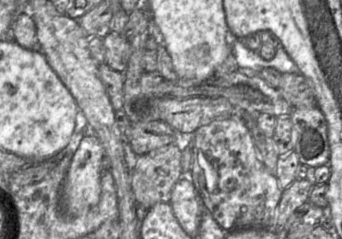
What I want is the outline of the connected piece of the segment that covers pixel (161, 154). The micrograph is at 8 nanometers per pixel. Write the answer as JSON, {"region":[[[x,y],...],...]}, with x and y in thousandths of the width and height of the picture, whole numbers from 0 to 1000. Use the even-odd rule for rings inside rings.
{"region":[[[506,598],[406,649],[386,711],[386,795],[404,858],[436,879],[462,845],[491,849],[515,762],[532,741],[529,628]]]}

